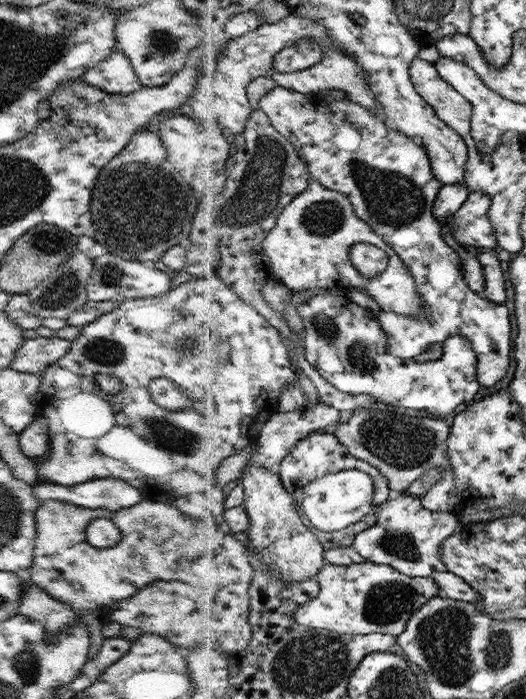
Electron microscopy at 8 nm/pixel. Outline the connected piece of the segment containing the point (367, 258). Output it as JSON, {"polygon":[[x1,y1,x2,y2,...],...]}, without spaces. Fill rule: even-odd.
{"polygon":[[358,243,352,247,351,257,359,275,365,281,374,281,389,267,389,254,379,246,370,243]]}

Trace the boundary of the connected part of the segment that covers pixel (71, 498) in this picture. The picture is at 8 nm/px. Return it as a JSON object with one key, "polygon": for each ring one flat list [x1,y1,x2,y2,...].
{"polygon":[[104,477,88,480,72,486,56,483,36,482,35,497,37,501,61,500,76,506,83,506,101,512,116,512,130,508,143,499,143,493,125,480,116,477]]}

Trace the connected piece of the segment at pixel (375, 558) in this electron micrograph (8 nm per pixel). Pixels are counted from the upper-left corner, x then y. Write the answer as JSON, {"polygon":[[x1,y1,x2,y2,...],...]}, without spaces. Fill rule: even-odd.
{"polygon":[[410,493,395,495,387,503,377,508,378,522,376,526,361,532,355,540,354,548,359,549,368,561,375,564,388,564,400,569,408,576,432,577,435,572,448,572,447,562,442,553,443,544,452,535,462,531,464,525,460,521,459,513,435,512,422,506,422,499]]}

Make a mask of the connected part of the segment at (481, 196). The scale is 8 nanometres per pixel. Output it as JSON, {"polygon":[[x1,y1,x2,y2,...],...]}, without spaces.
{"polygon":[[471,191,466,202,453,214,453,236,460,244,472,244,482,251,498,246,488,211,491,200,487,194]]}

